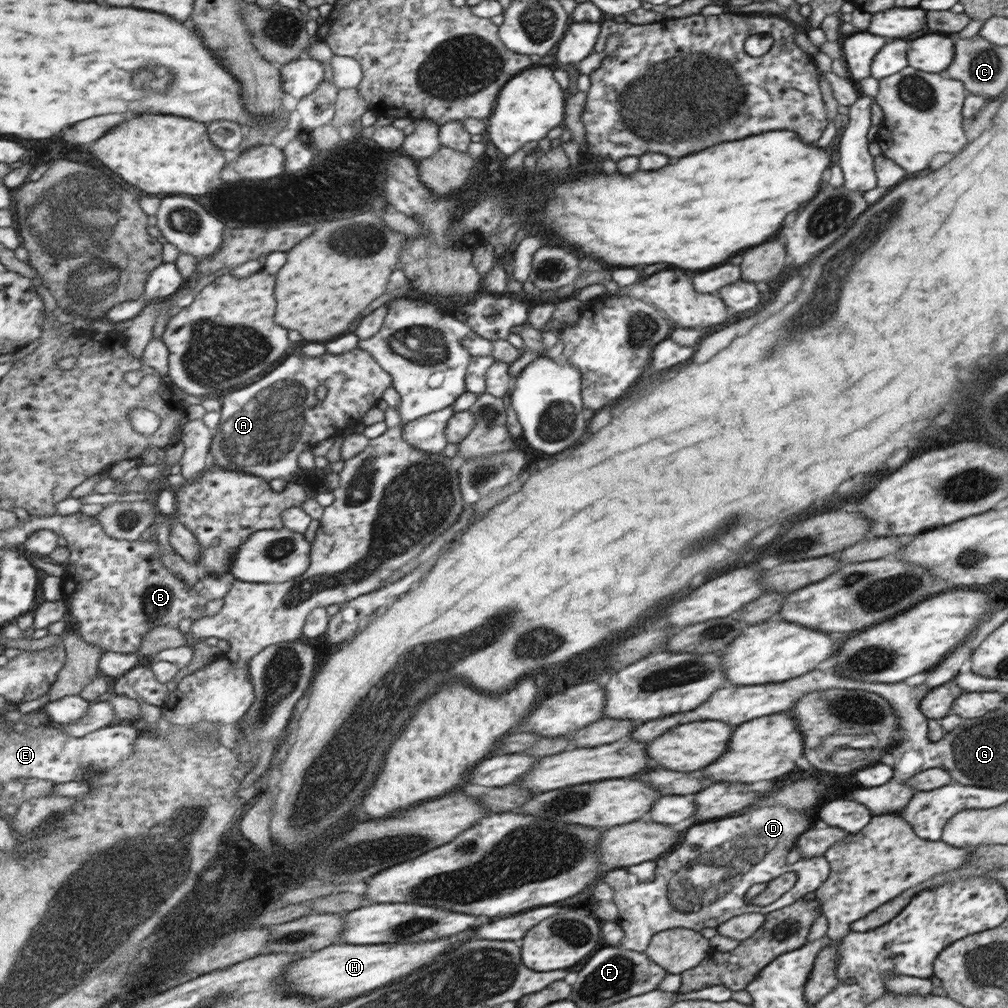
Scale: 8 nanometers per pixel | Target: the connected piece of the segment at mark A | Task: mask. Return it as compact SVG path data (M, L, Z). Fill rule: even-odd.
M353 348L343 354L325 352L315 358L303 354L293 354L273 370L273 374L265 375L263 380L250 383L227 393L220 401L222 403L222 418L220 428L215 430L215 440L211 447L213 466L219 466L227 471L242 471L263 478L266 482L282 479L287 484L293 483L300 475L299 456L305 450L311 450L319 442L329 440L341 434L344 428L359 422L359 418L381 398L383 390L389 388L392 375L376 362L369 352L361 348ZM319 385L327 387L325 400L317 399Z

